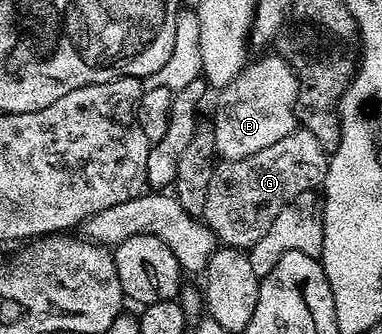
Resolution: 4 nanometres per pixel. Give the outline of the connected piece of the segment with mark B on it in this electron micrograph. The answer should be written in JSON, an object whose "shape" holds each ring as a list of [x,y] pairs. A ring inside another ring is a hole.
{"shape":[[[278,53],[265,56],[256,67],[244,66],[243,72],[218,95],[213,122],[215,153],[220,160],[253,157],[253,153],[269,149],[269,145],[297,130],[299,82],[295,70]]]}

